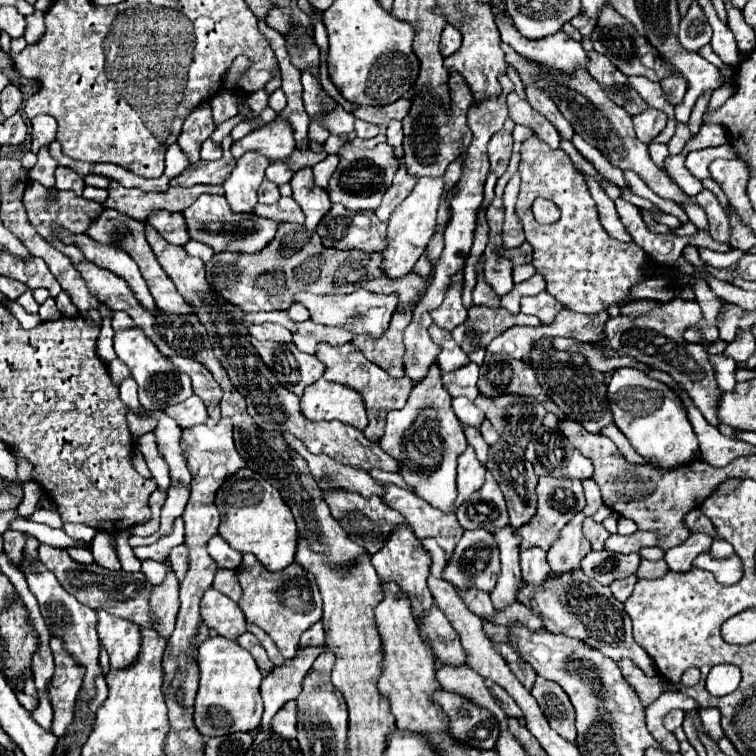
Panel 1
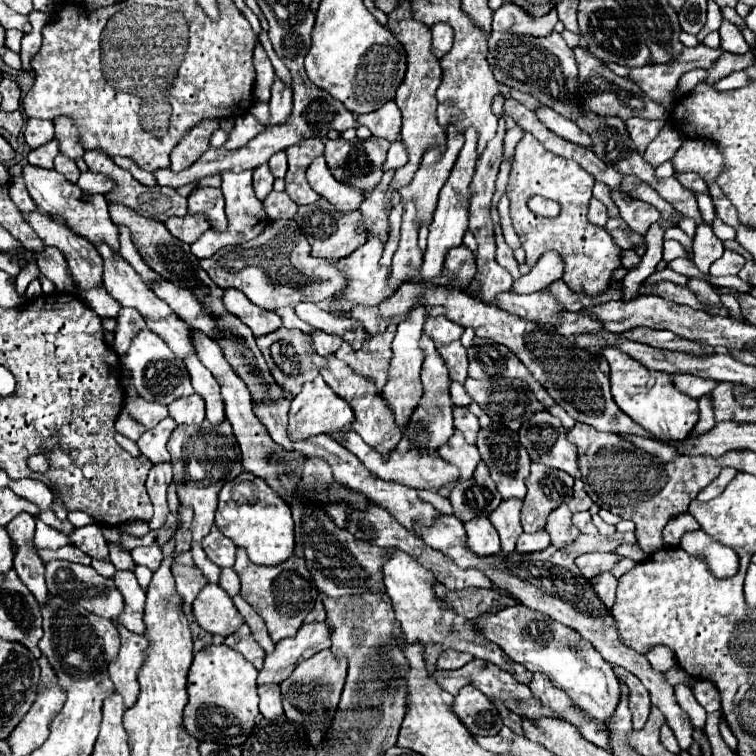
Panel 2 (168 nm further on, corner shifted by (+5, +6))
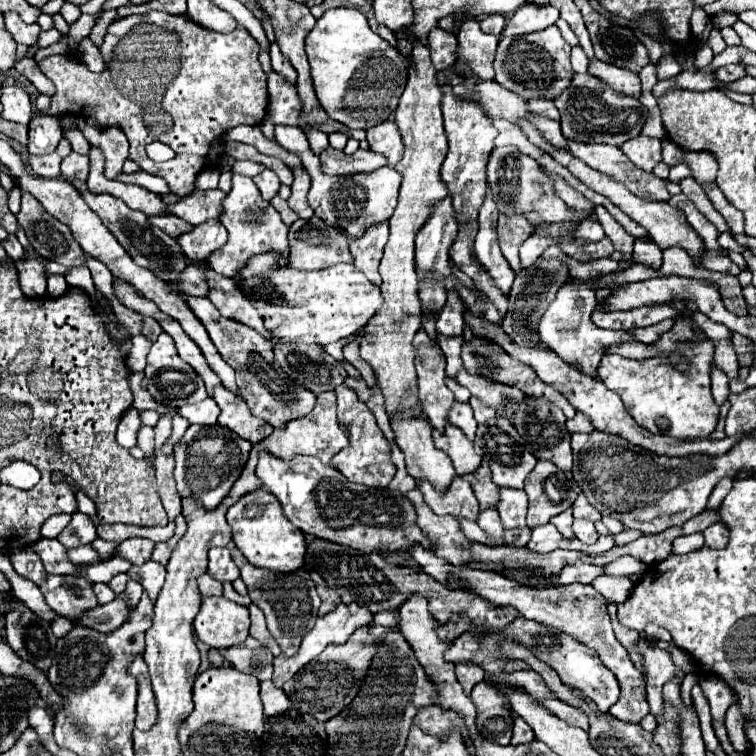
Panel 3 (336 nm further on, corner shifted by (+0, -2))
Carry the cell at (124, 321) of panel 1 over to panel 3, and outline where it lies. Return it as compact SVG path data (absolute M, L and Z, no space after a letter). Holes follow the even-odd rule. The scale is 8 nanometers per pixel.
M146 317L142 319L142 335L148 339L148 341L156 341L156 337L162 333L162 327L152 319L152 317Z

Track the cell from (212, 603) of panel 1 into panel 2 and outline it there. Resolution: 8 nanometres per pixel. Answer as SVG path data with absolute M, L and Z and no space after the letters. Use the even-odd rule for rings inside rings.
M205 585L199 591L193 601L193 615L201 629L221 637L229 637L245 623L233 599L219 585Z

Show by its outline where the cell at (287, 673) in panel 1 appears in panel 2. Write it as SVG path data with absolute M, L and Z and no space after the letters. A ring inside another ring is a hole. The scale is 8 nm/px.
M327 621L303 623L293 639L279 641L275 651L265 657L265 665L259 671L257 683L281 683L291 671L311 655L331 647L331 627Z

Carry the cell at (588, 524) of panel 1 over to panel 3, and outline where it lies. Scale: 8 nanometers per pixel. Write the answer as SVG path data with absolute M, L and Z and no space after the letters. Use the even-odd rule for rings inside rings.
M576 519L574 521L574 535L582 543L596 543L596 539L598 539L598 533L594 529L594 523L592 521L582 521L582 519Z

